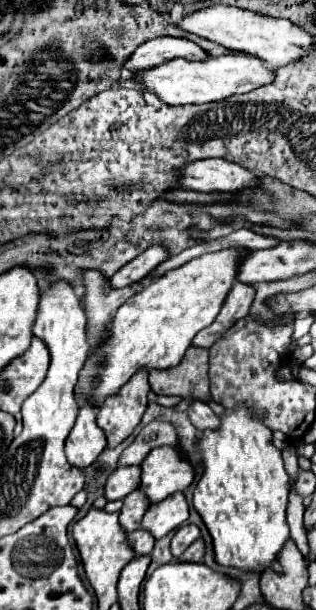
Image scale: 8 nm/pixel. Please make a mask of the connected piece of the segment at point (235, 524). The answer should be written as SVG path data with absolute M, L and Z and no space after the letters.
M227 409L221 415L219 431L205 431L199 441L199 451L203 455L205 473L199 479L193 493L193 507L201 515L203 523L209 529L215 561L225 567L237 567L241 571L263 573L265 569L273 569L281 573L281 565L277 563L277 555L289 539L289 525L285 521L287 495L289 495L289 477L283 467L281 451L271 441L271 429L263 425L259 417L253 417L249 409Z

